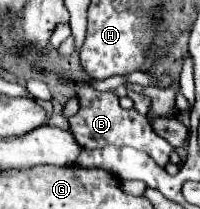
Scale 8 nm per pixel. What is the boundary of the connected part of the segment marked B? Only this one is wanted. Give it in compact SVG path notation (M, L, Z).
M66 82L66 84L70 84L80 104L80 110L74 116L70 116L68 122L70 122L70 132L74 134L76 142L82 148L94 150L94 148L106 148L106 146L132 146L146 152L158 166L164 166L168 162L168 156L174 148L152 130L146 116L140 116L136 110L124 110L118 104L116 94L98 92L88 82Z

